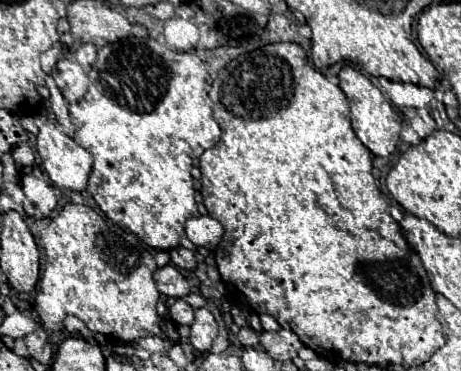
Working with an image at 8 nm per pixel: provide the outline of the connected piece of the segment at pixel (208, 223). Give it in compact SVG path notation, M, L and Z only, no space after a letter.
M210 215L192 217L190 221L186 221L184 231L186 231L186 237L196 247L204 247L204 249L216 249L216 245L224 235L224 227Z

